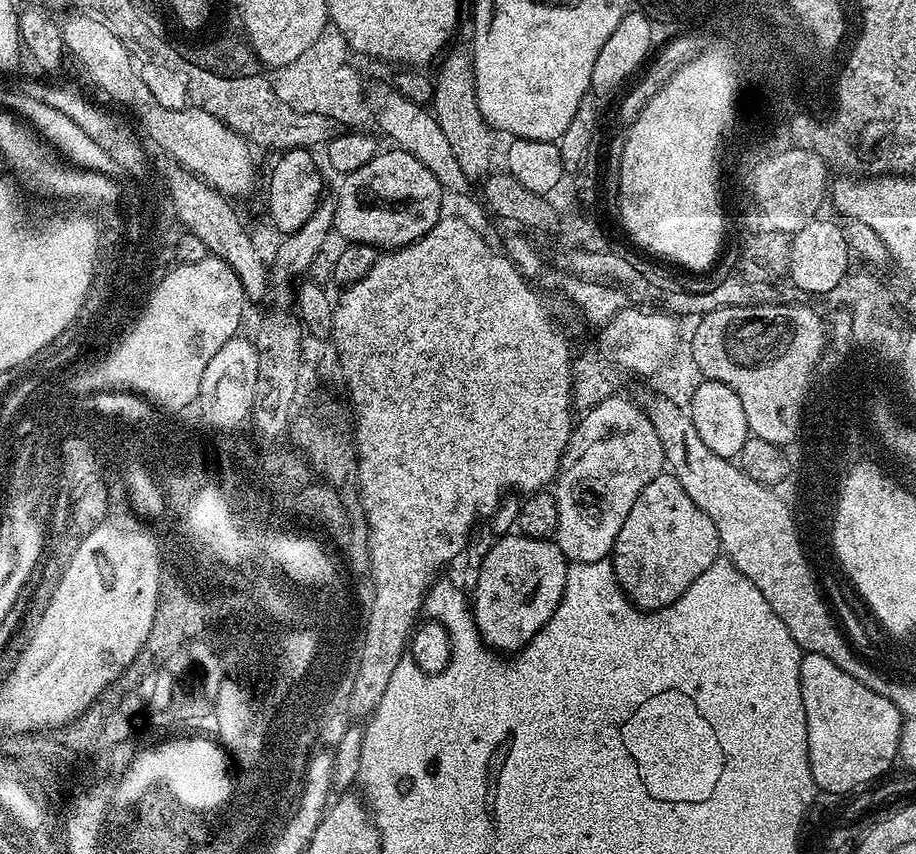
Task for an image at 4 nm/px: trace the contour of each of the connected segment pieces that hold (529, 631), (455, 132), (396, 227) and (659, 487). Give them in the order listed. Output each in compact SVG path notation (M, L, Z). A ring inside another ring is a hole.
M519 534L502 537L481 558L476 597L470 600L481 640L500 654L515 654L525 648L558 610L566 590L569 563L555 539L539 540Z
M454 48L443 53L439 61L440 69L436 74L434 73L430 108L436 117L438 126L450 140L450 146L453 147L458 165L461 166L467 177L478 178L492 160L495 144L488 132L486 118L482 118L482 110L478 108L472 53L465 49L463 52L460 48Z
M393 147L393 152L380 150L364 166L349 172L340 180L340 189L334 193L336 209L332 223L335 235L341 236L348 244L370 244L377 250L405 248L422 238L442 218L440 207L446 199L446 192L441 188L438 178L415 157L414 153L404 152Z
M661 474L652 479L650 486L646 486L642 494L638 494L638 502L634 502L630 514L626 514L626 522L622 522L622 530L618 530L618 538L612 547L610 559L616 580L632 605L642 612L656 612L682 598L686 590L690 590L690 582L694 582L698 574L706 574L706 570L710 570L710 566L716 563L721 552L714 522L710 522L710 518L706 518L706 514L702 514L702 510L694 506L690 494L682 490L682 482L678 482L676 476ZM644 540L649 544L649 556L645 560Z

